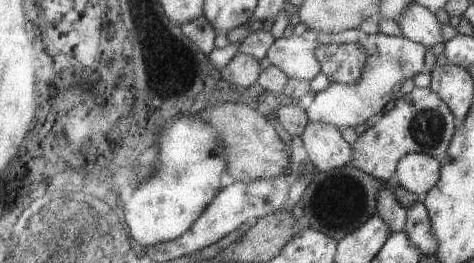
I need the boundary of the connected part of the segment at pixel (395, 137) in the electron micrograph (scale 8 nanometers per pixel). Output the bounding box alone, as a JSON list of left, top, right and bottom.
[351,87,458,181]

